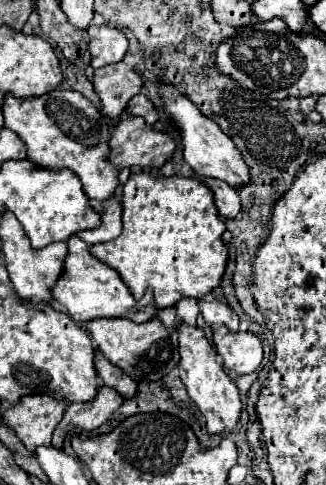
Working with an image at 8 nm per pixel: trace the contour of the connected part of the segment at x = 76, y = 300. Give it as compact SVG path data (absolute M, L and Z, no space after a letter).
M76 236L68 240L64 274L56 282L52 294L54 294L54 300L68 310L74 322L86 322L94 318L128 318L132 322L146 322L156 318L158 314L158 308L152 298L152 290L146 290L144 298L136 302L132 298L132 292L128 292L128 286L124 286L124 280L120 278L120 274L116 274L116 270L100 262L98 258L92 258L88 244Z

